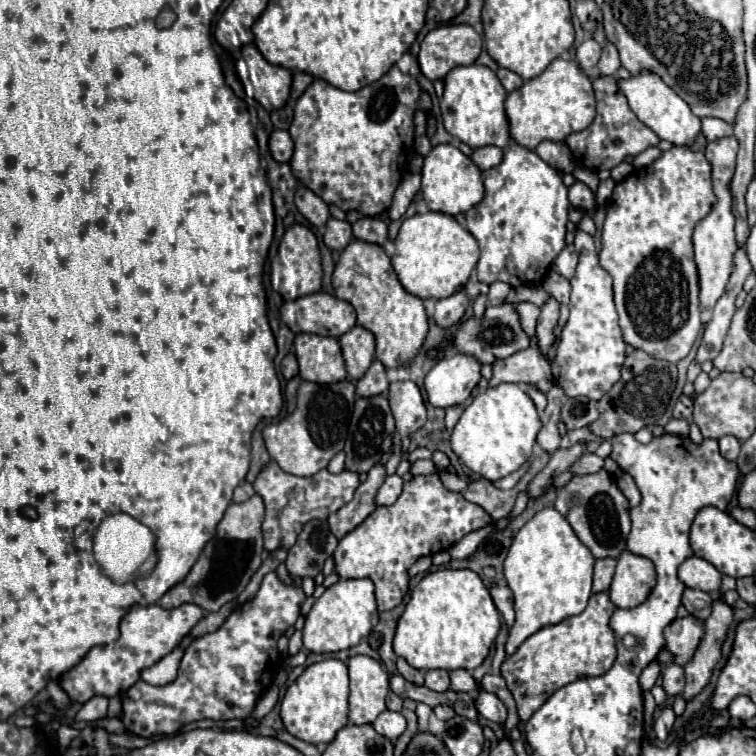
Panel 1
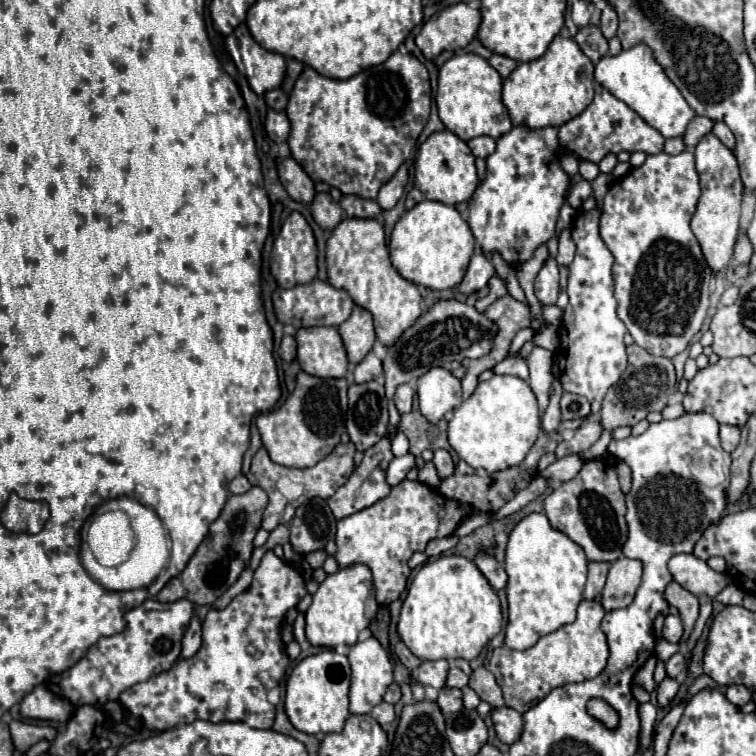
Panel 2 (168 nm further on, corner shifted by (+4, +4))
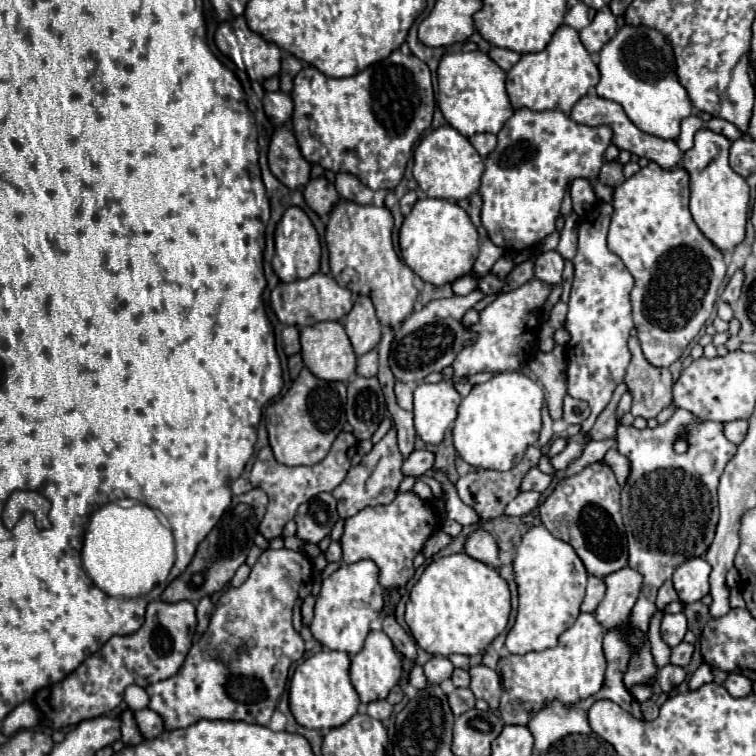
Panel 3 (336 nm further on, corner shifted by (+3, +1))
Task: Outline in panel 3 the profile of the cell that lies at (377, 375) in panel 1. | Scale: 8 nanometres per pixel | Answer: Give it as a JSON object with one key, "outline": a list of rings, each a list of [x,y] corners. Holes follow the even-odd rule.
{"outline":[[[377,349],[365,353],[357,359],[357,375],[361,375],[361,377],[375,377],[377,375]]]}

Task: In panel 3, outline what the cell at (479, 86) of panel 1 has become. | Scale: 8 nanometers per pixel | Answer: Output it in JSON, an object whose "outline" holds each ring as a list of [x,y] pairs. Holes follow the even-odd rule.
{"outline":[[[481,51],[445,55],[437,69],[437,81],[439,109],[447,123],[465,137],[477,133],[497,133],[513,115],[513,107],[505,91],[505,71]]]}

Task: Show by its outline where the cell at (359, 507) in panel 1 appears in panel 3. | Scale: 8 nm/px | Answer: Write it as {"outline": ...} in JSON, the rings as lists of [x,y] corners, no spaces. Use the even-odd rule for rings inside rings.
{"outline":[[[391,429],[373,447],[373,451],[363,457],[363,461],[359,465],[349,469],[345,481],[333,491],[333,497],[337,499],[339,517],[347,519],[347,517],[353,517],[355,513],[359,513],[365,507],[391,503],[395,499],[395,495],[399,491],[399,483],[403,479],[403,475],[401,475],[401,461],[403,461],[403,455],[399,453],[399,447],[397,447],[397,433],[395,433],[395,429]],[[393,479],[395,479],[395,495],[393,495]]]}

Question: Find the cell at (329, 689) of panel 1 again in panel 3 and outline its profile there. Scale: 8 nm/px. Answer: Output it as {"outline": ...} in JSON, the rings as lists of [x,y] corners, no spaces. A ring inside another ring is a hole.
{"outline":[[[323,649],[299,665],[289,683],[289,707],[295,721],[307,729],[333,729],[345,725],[359,709],[359,697],[349,681],[349,655]]]}

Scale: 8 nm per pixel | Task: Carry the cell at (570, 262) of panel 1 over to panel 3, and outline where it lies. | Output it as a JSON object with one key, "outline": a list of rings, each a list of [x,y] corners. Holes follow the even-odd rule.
{"outline":[[[575,213],[565,217],[565,227],[563,227],[561,237],[559,237],[557,253],[563,259],[573,259],[577,253],[577,215]]]}

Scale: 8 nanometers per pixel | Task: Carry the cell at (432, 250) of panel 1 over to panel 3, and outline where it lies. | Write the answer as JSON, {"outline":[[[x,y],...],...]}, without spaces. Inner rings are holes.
{"outline":[[[427,197],[419,199],[405,217],[399,231],[399,251],[413,273],[425,283],[441,287],[471,273],[479,253],[479,235],[469,215],[455,201]]]}

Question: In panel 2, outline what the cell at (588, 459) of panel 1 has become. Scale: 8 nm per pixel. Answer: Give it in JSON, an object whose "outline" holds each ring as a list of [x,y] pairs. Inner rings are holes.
{"outline":[[[572,454],[572,456],[564,456],[564,458],[556,460],[554,464],[550,464],[546,470],[542,470],[540,476],[566,482],[566,480],[572,480],[572,478],[580,472],[582,464],[584,464],[584,460],[582,460],[580,456],[576,456],[576,454]]]}

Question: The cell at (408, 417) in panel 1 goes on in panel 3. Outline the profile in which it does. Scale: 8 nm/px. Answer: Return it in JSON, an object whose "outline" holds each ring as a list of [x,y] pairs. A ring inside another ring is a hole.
{"outline":[[[397,383],[395,385],[395,397],[401,409],[413,411],[413,385],[409,383]]]}

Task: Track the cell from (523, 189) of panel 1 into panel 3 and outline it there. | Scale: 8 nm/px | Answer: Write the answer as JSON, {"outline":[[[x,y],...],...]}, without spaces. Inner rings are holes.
{"outline":[[[519,109],[497,133],[497,147],[485,159],[485,173],[481,177],[479,195],[483,197],[481,221],[489,233],[489,239],[499,245],[507,255],[529,251],[537,247],[547,235],[555,231],[555,217],[565,195],[569,181],[577,177],[597,179],[603,165],[603,153],[611,145],[609,127],[587,127],[577,125],[561,111],[543,111],[535,113],[529,109]]]}

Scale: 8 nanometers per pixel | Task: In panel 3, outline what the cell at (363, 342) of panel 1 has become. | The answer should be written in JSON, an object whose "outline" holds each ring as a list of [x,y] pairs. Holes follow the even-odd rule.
{"outline":[[[359,295],[353,309],[347,313],[343,327],[357,355],[365,355],[377,347],[381,339],[381,325],[377,321],[373,303],[369,297]]]}

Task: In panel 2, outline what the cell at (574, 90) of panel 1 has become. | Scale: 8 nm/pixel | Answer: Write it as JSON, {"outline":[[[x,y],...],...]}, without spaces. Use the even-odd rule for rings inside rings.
{"outline":[[[556,36],[546,54],[518,64],[516,70],[504,80],[502,102],[510,110],[512,124],[526,124],[530,128],[544,128],[544,126],[562,126],[564,122],[572,120],[580,114],[588,102],[594,98],[594,64],[590,58],[580,50],[576,40]]]}

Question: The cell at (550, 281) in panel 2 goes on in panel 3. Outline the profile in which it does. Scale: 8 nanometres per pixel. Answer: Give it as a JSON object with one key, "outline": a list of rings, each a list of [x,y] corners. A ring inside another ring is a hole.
{"outline":[[[557,251],[541,253],[535,261],[535,279],[547,283],[549,287],[557,287],[561,283],[563,273],[563,257]]]}

